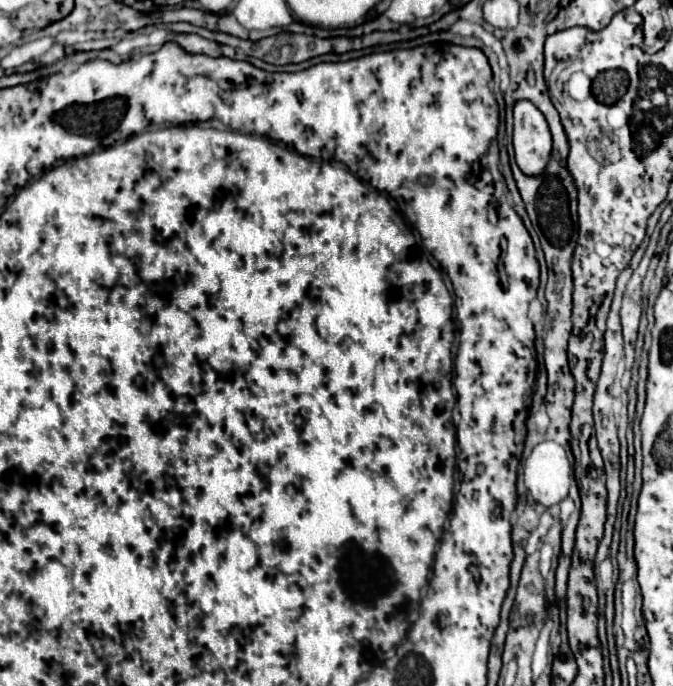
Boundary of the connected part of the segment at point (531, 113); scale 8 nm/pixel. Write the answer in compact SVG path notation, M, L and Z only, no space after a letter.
M519 101L513 108L515 161L525 175L541 175L551 157L551 133L545 115L531 103Z

